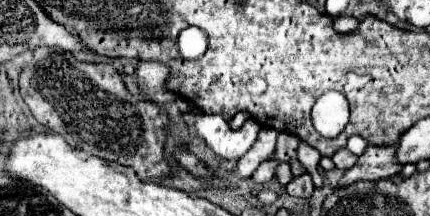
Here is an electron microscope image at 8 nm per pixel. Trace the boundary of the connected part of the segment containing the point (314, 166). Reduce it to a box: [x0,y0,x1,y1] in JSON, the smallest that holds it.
[297,142,323,187]

